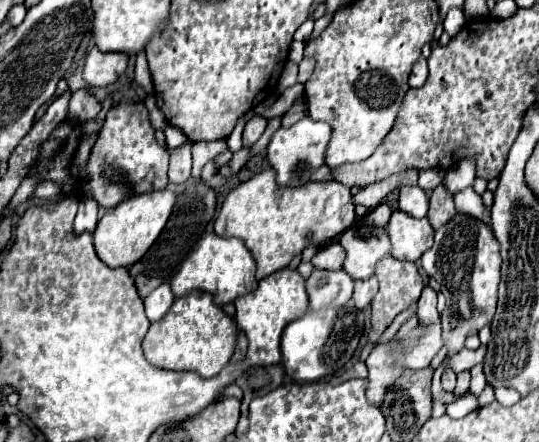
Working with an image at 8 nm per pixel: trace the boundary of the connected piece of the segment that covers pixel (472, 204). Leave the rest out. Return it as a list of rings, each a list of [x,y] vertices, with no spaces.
[[[467,187],[459,193],[453,195],[453,201],[455,201],[455,209],[459,213],[465,213],[465,215],[473,215],[485,223],[489,223],[489,209],[483,207],[481,203],[481,197],[473,191],[473,187]]]

